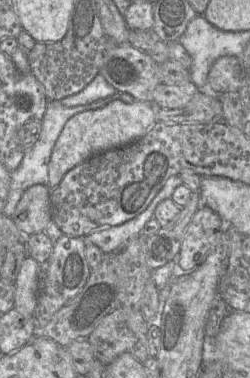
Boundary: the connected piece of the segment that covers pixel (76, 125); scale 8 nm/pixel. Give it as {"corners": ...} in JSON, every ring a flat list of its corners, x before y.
{"corners":[[116,100,102,108,75,114,66,122,53,147,48,167,49,189,56,188,68,171,90,157,142,138,156,122,155,105,138,100,131,103]]}

